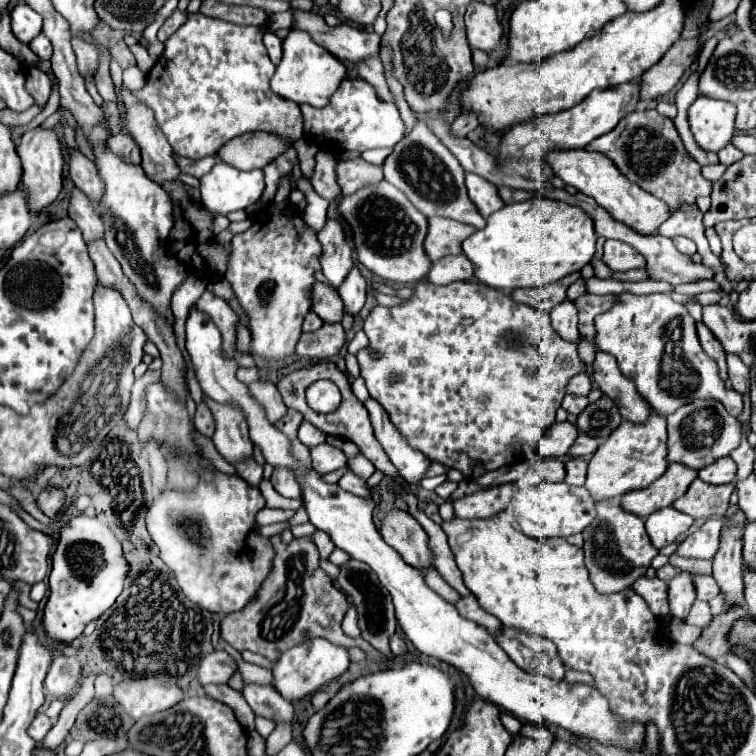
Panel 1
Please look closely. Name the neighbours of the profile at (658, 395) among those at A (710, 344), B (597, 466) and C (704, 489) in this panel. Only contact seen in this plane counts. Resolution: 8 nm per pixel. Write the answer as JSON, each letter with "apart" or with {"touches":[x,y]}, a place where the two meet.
{"A":{"touches":[707,354]},"B":{"touches":[658,414]},"C":"apart"}

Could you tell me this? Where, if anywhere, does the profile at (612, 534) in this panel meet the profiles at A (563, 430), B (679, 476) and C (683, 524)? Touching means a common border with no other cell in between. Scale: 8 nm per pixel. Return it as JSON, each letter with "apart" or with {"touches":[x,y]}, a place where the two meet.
{"A":"apart","B":{"touches":[630,512]},"C":{"touches":[649,537]}}

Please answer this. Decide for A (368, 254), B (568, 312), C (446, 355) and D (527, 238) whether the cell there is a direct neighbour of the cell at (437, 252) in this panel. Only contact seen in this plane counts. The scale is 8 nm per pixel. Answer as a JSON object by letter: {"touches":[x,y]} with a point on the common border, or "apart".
{"A":{"touches":[424,240]},"B":"apart","C":"apart","D":{"touches":[463,241]}}

